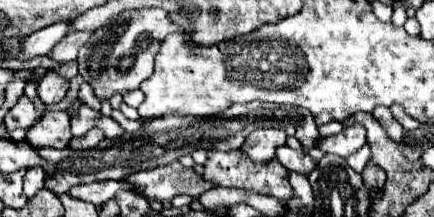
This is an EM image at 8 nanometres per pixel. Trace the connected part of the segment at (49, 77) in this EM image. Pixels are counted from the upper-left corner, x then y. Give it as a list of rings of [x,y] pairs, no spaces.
[[[49,69],[45,73],[45,77],[39,81],[39,99],[45,103],[45,105],[51,105],[51,103],[59,103],[65,93],[69,89],[69,79],[67,77],[61,77],[59,73],[55,73],[53,69]]]

